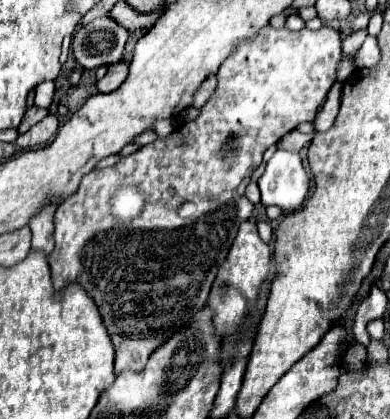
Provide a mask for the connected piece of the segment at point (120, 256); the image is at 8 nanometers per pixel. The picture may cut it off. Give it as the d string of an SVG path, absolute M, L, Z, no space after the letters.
M322 25L316 31L310 29L300 29L300 31L288 31L288 29L272 29L272 27L264 27L260 29L260 33L254 39L242 41L236 45L236 49L230 53L230 57L220 65L218 69L218 85L216 91L212 93L212 97L206 101L206 105L200 109L200 115L190 121L180 125L178 129L174 129L168 137L156 139L150 145L140 147L136 153L122 157L116 165L106 167L106 169L94 169L92 173L84 175L80 181L80 187L76 193L72 193L70 197L66 197L60 207L56 209L54 215L54 239L56 239L56 247L50 253L48 261L50 261L50 269L52 269L52 283L56 289L62 289L66 283L70 281L78 281L96 301L102 319L106 323L106 329L112 337L114 349L116 349L116 373L120 373L122 369L130 369L130 371L142 371L148 357L160 347L164 345L178 329L182 329L184 325L188 325L188 321L200 313L206 305L206 297L210 293L210 285L218 273L218 267L224 263L226 253L238 233L238 227L250 219L254 205L244 197L244 189L250 183L250 175L252 171L262 163L262 153L270 147L276 145L288 131L296 129L300 123L304 121L314 121L318 109L322 107L322 101L326 99L326 93L330 91L330 87L336 81L336 65L340 61L340 31Z

